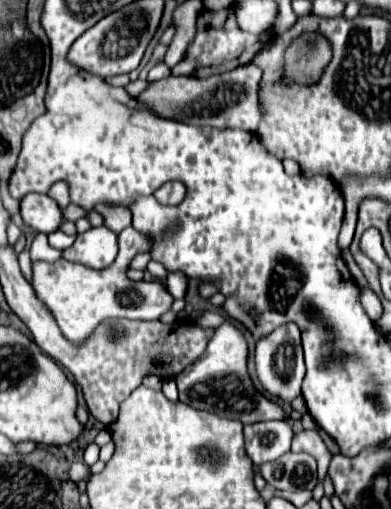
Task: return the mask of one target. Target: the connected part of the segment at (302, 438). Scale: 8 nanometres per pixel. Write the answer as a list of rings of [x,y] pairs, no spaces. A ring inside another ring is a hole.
[[[310,431],[296,433],[291,444],[291,451],[310,453],[318,461],[318,469],[320,469],[318,475],[320,475],[320,481],[322,481],[322,477],[328,471],[328,463],[332,459],[332,455],[326,449],[326,445],[324,445],[322,437],[318,435],[318,431],[314,431],[314,433],[310,433]]]

